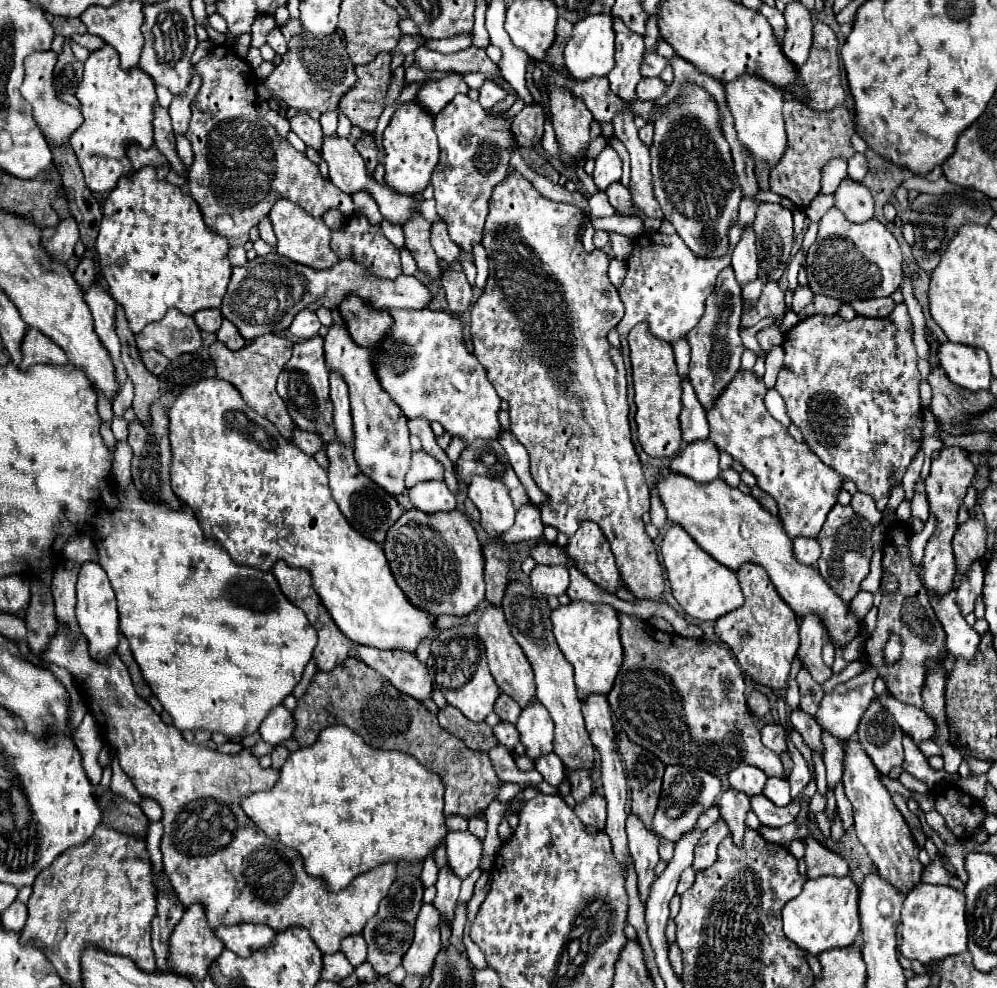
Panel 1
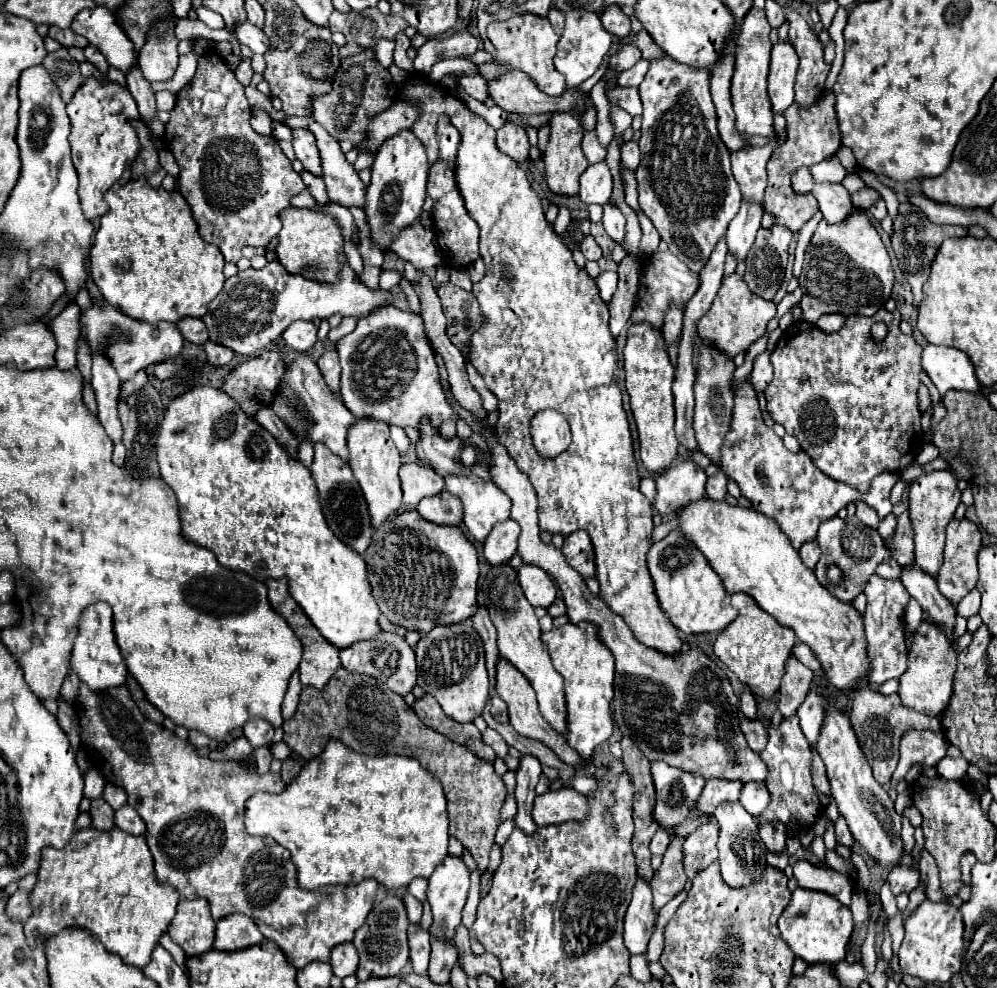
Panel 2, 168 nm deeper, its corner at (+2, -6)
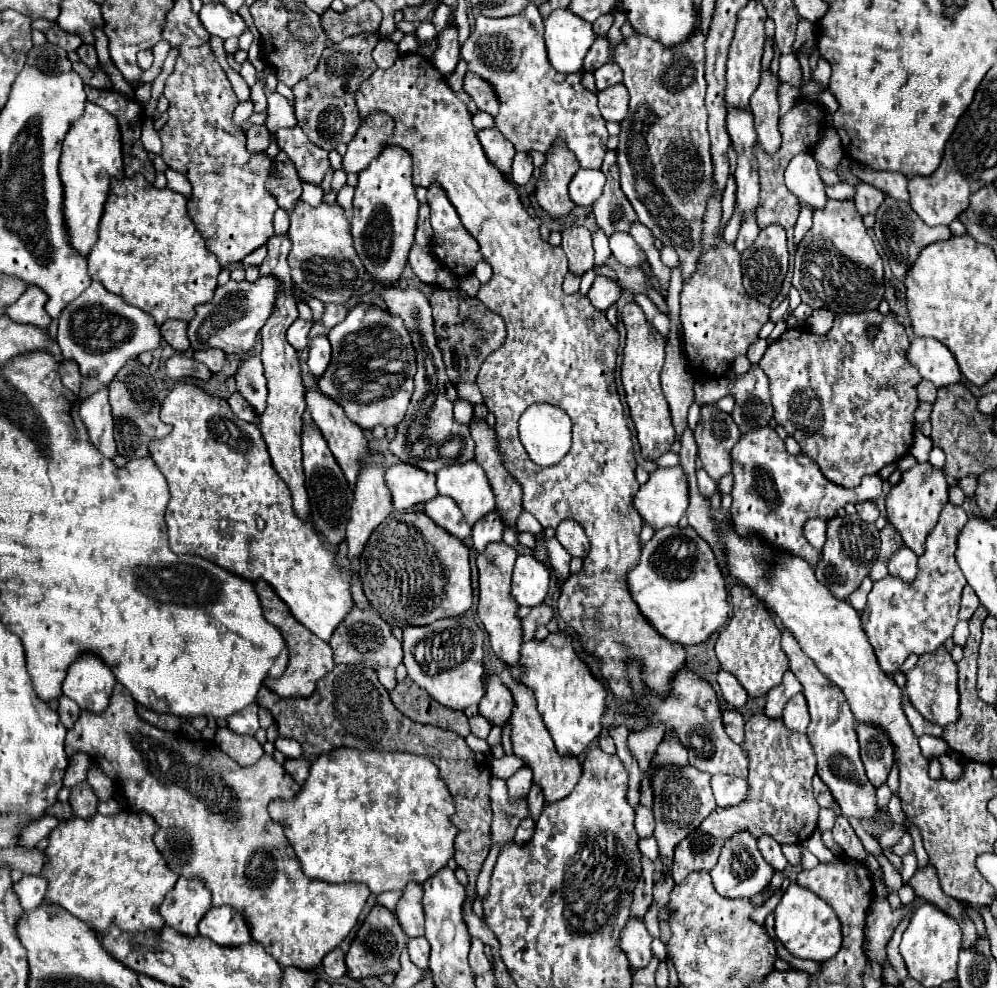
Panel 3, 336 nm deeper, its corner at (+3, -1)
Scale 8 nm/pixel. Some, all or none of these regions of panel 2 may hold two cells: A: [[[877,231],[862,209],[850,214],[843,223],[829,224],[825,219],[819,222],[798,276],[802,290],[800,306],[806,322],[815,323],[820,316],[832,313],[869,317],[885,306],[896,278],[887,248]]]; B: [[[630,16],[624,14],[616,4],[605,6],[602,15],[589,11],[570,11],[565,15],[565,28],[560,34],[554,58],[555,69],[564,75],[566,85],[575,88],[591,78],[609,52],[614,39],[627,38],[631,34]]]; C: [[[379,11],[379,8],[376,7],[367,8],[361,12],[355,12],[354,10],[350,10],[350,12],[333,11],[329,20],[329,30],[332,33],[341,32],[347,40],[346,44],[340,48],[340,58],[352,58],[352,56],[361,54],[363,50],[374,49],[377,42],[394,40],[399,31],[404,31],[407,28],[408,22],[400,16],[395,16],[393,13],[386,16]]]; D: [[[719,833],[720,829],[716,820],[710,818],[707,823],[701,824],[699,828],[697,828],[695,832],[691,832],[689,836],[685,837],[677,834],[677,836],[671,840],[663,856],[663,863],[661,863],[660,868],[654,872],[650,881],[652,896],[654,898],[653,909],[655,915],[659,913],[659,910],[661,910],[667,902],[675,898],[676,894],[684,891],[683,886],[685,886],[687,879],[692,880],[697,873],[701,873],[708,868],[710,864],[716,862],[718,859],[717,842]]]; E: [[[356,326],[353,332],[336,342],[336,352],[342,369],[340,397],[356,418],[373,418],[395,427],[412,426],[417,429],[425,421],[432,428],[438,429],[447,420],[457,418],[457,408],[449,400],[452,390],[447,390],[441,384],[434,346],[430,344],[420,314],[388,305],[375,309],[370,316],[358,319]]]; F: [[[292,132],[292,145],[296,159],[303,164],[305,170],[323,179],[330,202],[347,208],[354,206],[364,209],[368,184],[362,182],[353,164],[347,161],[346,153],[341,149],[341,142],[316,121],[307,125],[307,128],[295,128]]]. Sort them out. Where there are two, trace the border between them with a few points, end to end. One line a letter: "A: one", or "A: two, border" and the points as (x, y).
A: one
B: two, border (600, 15), (599, 19), (602, 25), (614, 38)
C: one
D: two, border (686, 837), (681, 849), (684, 873), (688, 878)
E: one
F: two, border (307, 127), (315, 139), (315, 147), (319, 154), (320, 175)

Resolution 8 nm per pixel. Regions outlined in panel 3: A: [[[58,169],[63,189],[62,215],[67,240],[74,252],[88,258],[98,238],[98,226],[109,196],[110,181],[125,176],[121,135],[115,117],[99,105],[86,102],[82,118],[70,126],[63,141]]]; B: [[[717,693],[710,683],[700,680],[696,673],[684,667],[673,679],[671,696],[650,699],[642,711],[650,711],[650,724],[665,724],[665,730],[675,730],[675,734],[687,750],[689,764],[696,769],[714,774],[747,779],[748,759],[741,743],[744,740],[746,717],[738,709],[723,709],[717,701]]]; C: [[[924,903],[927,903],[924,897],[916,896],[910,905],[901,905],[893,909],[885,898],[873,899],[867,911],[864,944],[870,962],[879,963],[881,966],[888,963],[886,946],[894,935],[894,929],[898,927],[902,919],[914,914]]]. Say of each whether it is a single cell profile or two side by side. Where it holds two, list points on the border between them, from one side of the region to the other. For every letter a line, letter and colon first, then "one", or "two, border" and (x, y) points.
A: one
B: two, border (721, 710), (720, 715), (725, 734), (732, 741), (740, 745)
C: one

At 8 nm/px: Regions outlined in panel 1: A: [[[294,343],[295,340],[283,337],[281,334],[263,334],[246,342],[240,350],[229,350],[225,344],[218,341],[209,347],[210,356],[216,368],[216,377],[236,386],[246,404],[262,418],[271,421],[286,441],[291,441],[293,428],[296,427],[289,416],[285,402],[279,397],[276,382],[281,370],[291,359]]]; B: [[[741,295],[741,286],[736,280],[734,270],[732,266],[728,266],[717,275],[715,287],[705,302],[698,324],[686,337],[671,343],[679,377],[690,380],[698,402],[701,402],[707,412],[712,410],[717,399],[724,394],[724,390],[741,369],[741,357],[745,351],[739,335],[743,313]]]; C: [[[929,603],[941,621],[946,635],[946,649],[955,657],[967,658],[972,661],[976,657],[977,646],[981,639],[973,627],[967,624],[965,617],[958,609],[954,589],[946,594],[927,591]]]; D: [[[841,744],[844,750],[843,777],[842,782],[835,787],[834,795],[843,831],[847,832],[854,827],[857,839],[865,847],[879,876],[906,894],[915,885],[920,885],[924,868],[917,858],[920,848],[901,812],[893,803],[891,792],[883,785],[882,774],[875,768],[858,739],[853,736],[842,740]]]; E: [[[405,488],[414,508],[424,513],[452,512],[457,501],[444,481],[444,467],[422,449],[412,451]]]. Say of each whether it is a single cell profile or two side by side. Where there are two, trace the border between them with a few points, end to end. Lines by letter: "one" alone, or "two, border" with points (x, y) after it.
A: one
B: two, border (686, 336), (686, 342), (689, 347), (687, 377)
C: one
D: two, border (842, 782), (844, 795), (851, 804), (854, 826)
E: two, border (443, 480), (421, 481), (407, 490)

